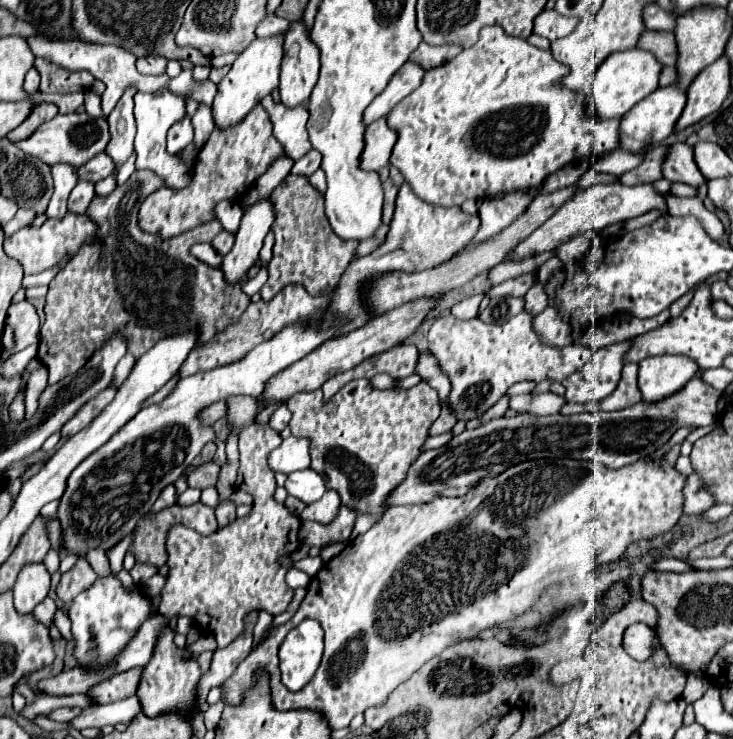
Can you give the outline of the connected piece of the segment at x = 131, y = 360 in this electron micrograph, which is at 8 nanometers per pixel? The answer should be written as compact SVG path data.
M127 353L117 364L114 372L114 378L112 385L115 387L120 387L124 382L128 373L130 373L132 367L134 366L136 359L130 354Z

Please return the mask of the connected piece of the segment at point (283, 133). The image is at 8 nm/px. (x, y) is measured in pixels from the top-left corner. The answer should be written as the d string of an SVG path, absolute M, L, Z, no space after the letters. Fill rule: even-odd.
M271 95L262 99L262 105L270 113L270 121L274 125L274 137L284 145L286 155L294 161L304 157L308 149L312 149L306 131L306 121L308 121L306 105L288 109L282 103L274 103Z

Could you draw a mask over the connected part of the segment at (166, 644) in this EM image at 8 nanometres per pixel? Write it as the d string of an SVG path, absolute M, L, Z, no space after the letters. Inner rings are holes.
M168 629L160 639L156 641L156 651L150 659L150 663L144 667L144 679L138 687L138 699L142 705L142 711L146 715L158 715L166 711L186 711L196 697L196 687L200 677L210 669L212 653L200 653L200 655L188 655L186 649L178 649L174 645L174 633Z

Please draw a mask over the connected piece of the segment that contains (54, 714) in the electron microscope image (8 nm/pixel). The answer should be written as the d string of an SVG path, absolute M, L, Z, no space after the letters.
M60 707L60 709L54 709L48 713L48 717L52 721L58 721L58 723L68 723L74 719L74 709L68 709L68 707Z

